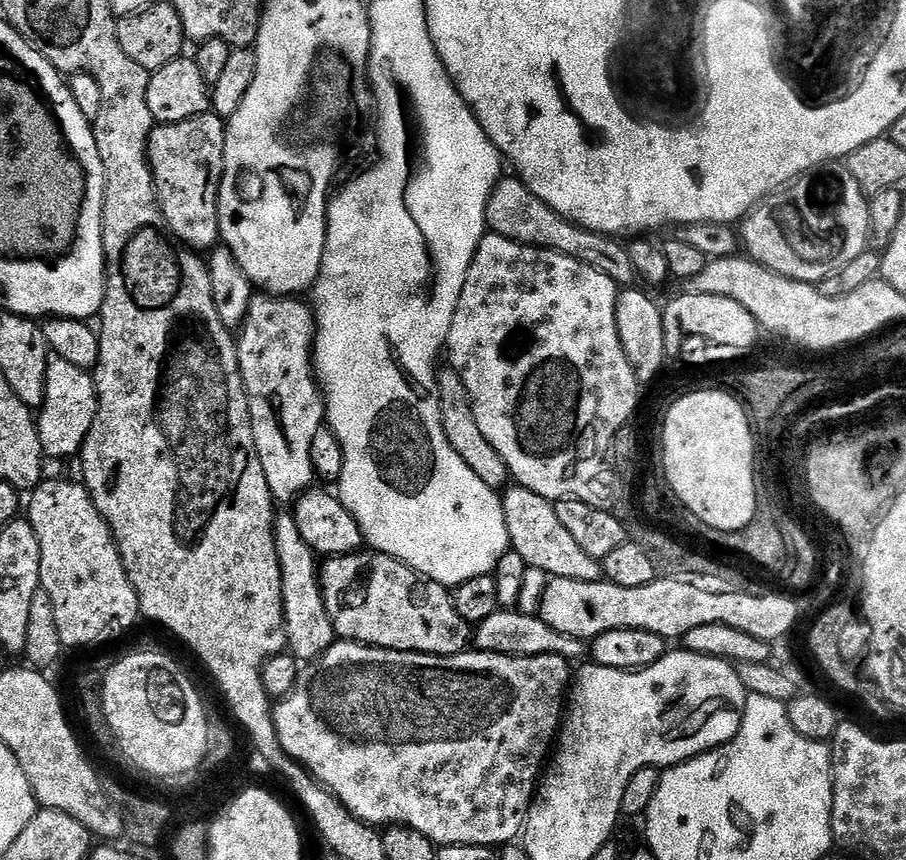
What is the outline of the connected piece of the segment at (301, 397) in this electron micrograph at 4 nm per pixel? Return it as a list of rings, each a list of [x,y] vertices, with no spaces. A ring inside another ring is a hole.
[[[256,294],[246,310],[244,323],[235,337],[236,353],[244,389],[248,395],[248,409],[254,430],[254,442],[273,501],[291,505],[301,493],[314,484],[310,462],[310,442],[325,423],[324,402],[314,371],[316,317],[309,305],[288,294]]]

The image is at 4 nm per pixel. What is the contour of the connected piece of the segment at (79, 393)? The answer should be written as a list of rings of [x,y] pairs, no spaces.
[[[49,355],[46,366],[44,402],[35,417],[36,429],[42,442],[45,457],[64,460],[67,456],[79,457],[80,447],[90,434],[90,426],[96,417],[96,382],[87,368],[73,366],[66,358]]]

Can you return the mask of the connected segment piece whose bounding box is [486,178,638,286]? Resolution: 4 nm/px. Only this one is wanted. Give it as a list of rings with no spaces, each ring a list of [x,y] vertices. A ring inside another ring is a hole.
[[[518,178],[501,179],[488,199],[487,227],[493,233],[519,244],[528,244],[531,248],[545,248],[558,254],[566,254],[578,262],[586,262],[586,266],[594,266],[594,270],[602,270],[606,278],[610,278],[618,286],[632,286],[638,277],[630,262],[627,247],[619,239],[603,236],[578,227],[574,222],[562,218],[542,198],[534,195]]]

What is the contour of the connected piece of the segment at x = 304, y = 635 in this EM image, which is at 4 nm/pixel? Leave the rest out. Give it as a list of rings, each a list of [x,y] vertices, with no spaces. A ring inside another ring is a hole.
[[[277,515],[274,527],[278,566],[282,570],[282,606],[288,639],[287,651],[295,656],[297,661],[315,662],[338,639],[320,589],[318,557],[310,550],[310,546],[306,546],[306,542],[302,542],[302,534],[298,534],[298,526],[293,516]]]

